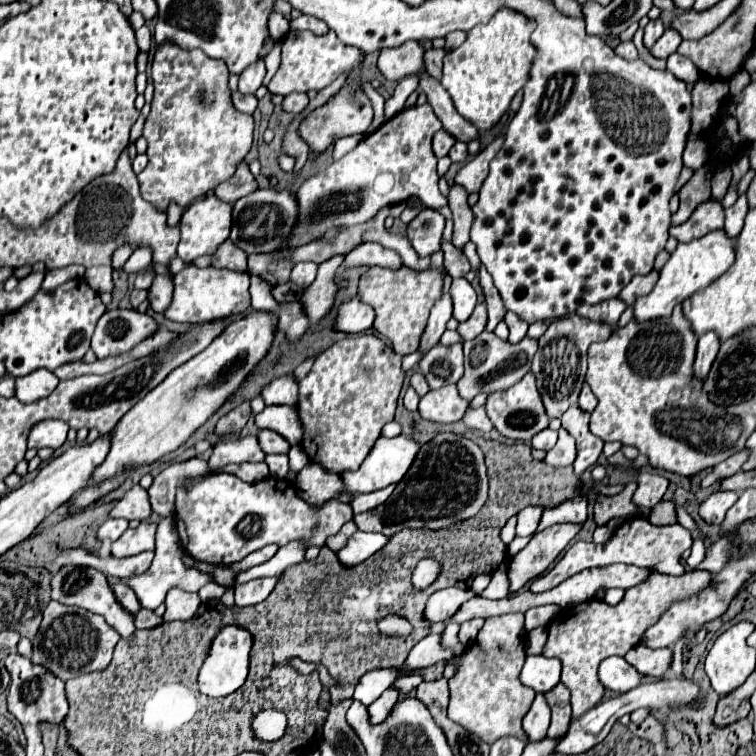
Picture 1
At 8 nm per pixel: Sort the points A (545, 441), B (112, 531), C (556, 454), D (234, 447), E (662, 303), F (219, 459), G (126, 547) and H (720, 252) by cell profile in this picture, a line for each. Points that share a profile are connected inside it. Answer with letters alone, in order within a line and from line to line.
A
B
C
D F
E H
G

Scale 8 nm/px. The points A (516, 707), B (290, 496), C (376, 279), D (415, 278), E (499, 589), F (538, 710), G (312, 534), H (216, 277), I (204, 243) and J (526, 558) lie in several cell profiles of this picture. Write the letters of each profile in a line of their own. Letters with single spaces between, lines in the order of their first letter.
A
B G
C D
E
F
H
I
J

